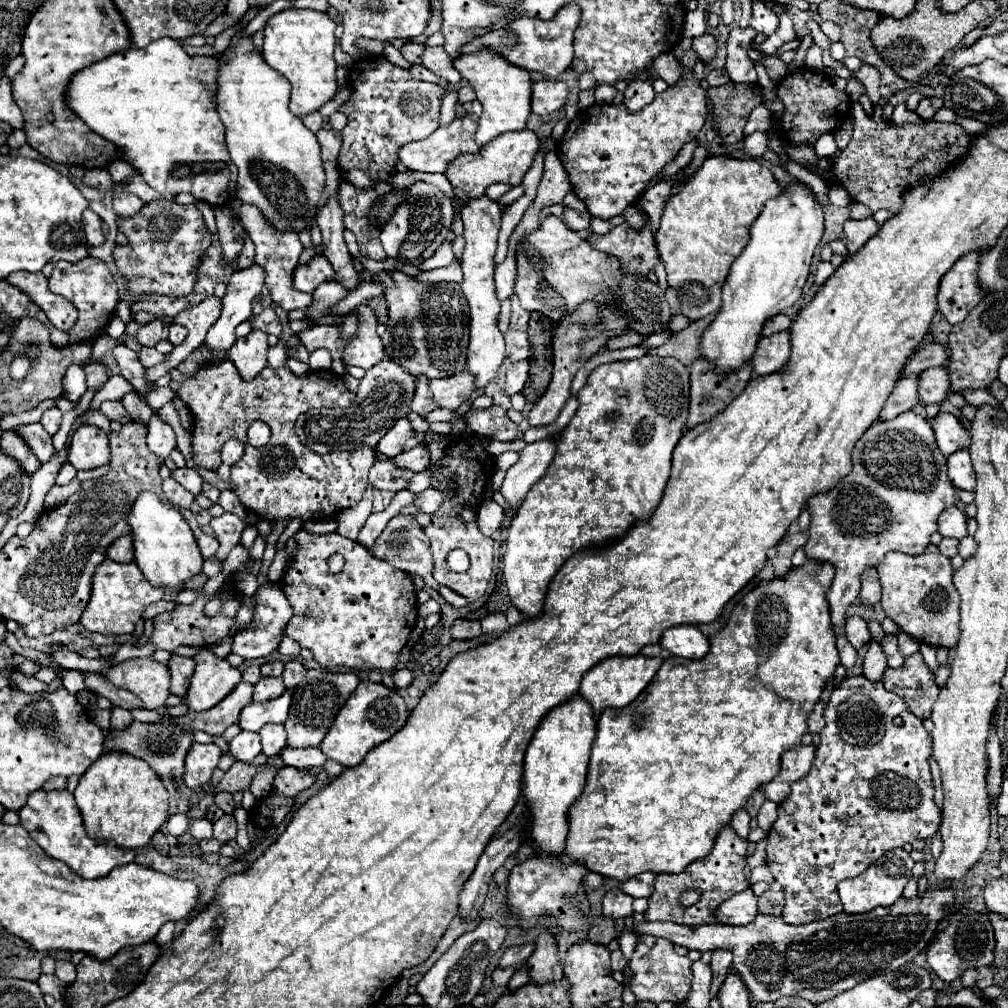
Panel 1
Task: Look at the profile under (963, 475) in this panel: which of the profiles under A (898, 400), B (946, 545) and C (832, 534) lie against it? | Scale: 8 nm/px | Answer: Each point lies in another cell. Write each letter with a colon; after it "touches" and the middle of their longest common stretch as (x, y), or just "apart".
A: apart
B: apart
C: touches (949, 476)

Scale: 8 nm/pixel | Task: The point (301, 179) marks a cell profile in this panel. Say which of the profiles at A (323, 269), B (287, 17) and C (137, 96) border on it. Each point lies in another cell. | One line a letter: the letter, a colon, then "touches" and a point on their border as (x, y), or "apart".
A: apart
B: touches (287, 81)
C: touches (225, 128)

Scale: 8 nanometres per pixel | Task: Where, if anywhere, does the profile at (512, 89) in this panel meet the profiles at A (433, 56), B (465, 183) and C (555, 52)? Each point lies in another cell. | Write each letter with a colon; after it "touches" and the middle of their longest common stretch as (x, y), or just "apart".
A: touches (457, 71)
B: touches (501, 134)
C: touches (501, 57)

